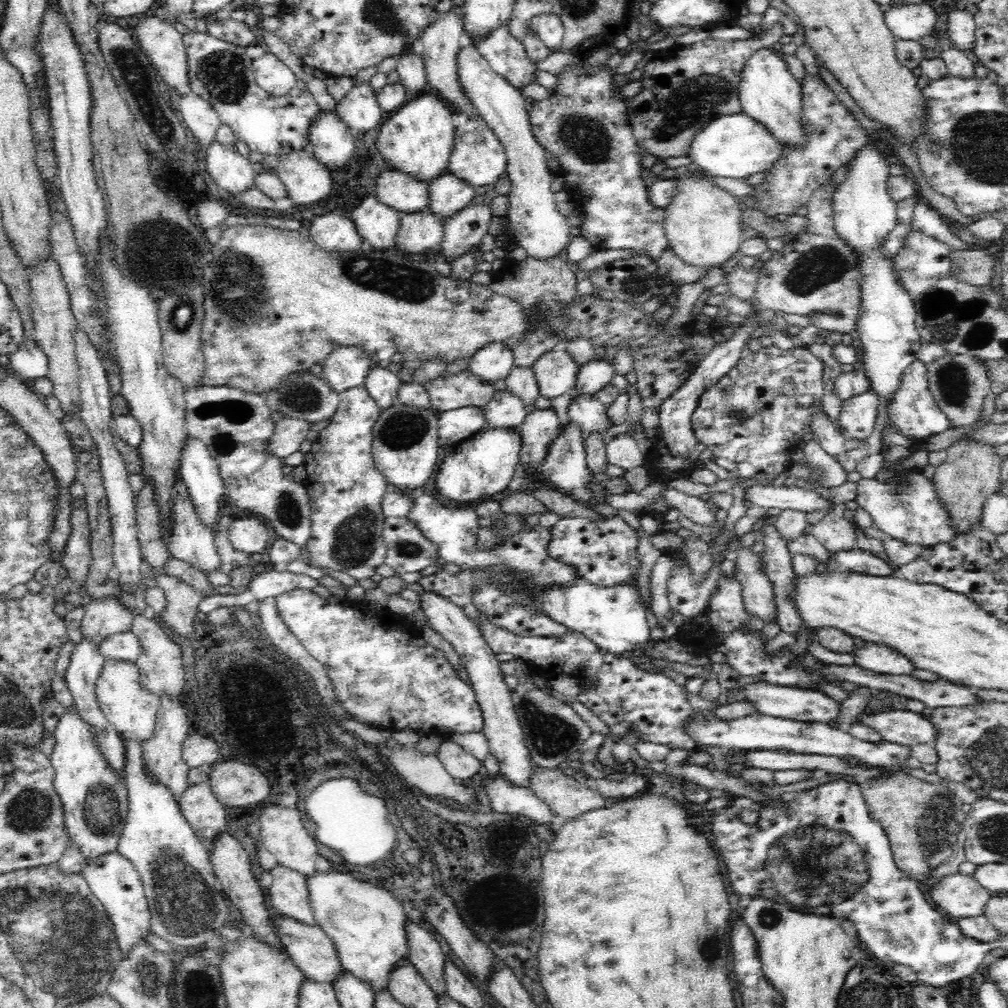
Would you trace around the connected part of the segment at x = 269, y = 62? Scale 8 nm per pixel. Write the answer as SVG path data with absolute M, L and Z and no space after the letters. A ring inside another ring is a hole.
M269 51L258 59L252 60L255 81L271 95L288 95L288 92L296 86L291 67L276 58Z

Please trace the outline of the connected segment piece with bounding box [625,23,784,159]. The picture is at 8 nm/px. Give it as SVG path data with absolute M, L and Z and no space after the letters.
M776 23L772 29L745 40L706 39L693 44L681 46L674 45L664 52L651 55L647 60L640 81L643 84L641 92L628 99L625 103L625 116L627 124L636 137L636 142L646 153L657 158L670 158L670 156L686 156L695 137L706 125L715 118L724 115L733 115L743 111L739 99L739 82L742 80L743 66L748 58L761 48L770 48L784 35L784 28Z

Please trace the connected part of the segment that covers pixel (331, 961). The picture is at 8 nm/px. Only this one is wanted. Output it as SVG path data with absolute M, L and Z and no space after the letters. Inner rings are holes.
M276 912L276 918L273 918L273 921L283 950L305 974L306 979L316 981L317 984L336 984L338 982L339 978L343 976L343 966L339 961L339 954L332 939L318 925L305 925L278 912Z

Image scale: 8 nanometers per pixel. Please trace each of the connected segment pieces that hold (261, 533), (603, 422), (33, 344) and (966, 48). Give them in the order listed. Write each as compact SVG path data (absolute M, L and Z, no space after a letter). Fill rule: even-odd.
M234 518L229 524L226 532L229 534L229 540L236 550L258 555L271 544L273 536L268 530L267 524L258 518Z
M578 396L570 400L567 415L570 421L576 422L578 428L582 429L584 435L591 432L604 433L612 425L605 407L596 396Z
M25 338L16 352L9 354L11 369L22 378L38 379L48 375L49 361L35 340Z
M954 7L947 15L947 34L954 47L971 55L975 43L976 24L973 14Z

